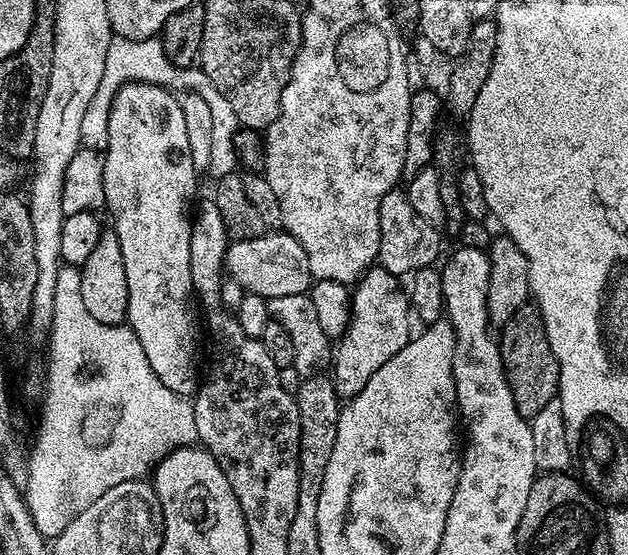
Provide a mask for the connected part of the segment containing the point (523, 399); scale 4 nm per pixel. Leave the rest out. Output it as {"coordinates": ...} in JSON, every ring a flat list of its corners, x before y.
{"coordinates":[[525,303,502,325,499,341,509,377,509,387,515,396,515,406,523,417,532,419,539,408,543,408,559,394,559,360,551,352,551,340,547,340,546,326,540,310,532,303]]}

